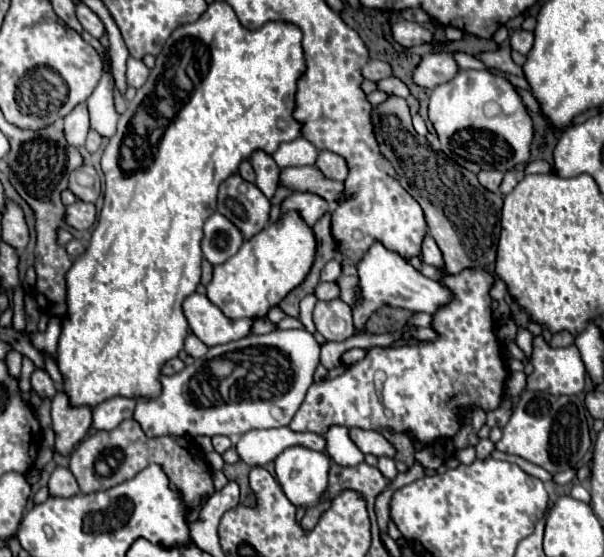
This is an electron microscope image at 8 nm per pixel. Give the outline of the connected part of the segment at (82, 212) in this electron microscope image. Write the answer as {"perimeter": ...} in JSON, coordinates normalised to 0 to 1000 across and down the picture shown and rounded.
{"perimeter":[[[124,361],[121,368],[108,372],[108,397],[121,411],[147,411],[157,400],[157,390],[161,390],[161,379],[154,364]]]}

